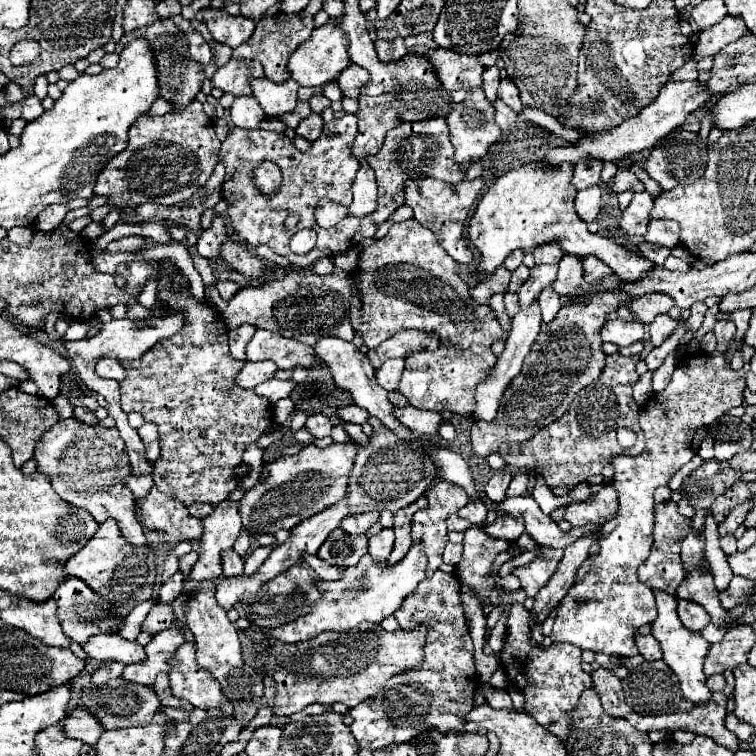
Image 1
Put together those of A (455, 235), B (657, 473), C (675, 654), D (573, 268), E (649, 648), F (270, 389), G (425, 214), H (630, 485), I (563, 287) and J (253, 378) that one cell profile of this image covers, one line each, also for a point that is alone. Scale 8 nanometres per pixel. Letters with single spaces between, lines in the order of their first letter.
A G
B H
C
D I
E
F
J

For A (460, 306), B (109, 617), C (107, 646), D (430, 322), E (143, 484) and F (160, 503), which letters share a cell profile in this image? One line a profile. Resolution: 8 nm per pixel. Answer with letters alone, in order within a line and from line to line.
A D
B
C
E
F

